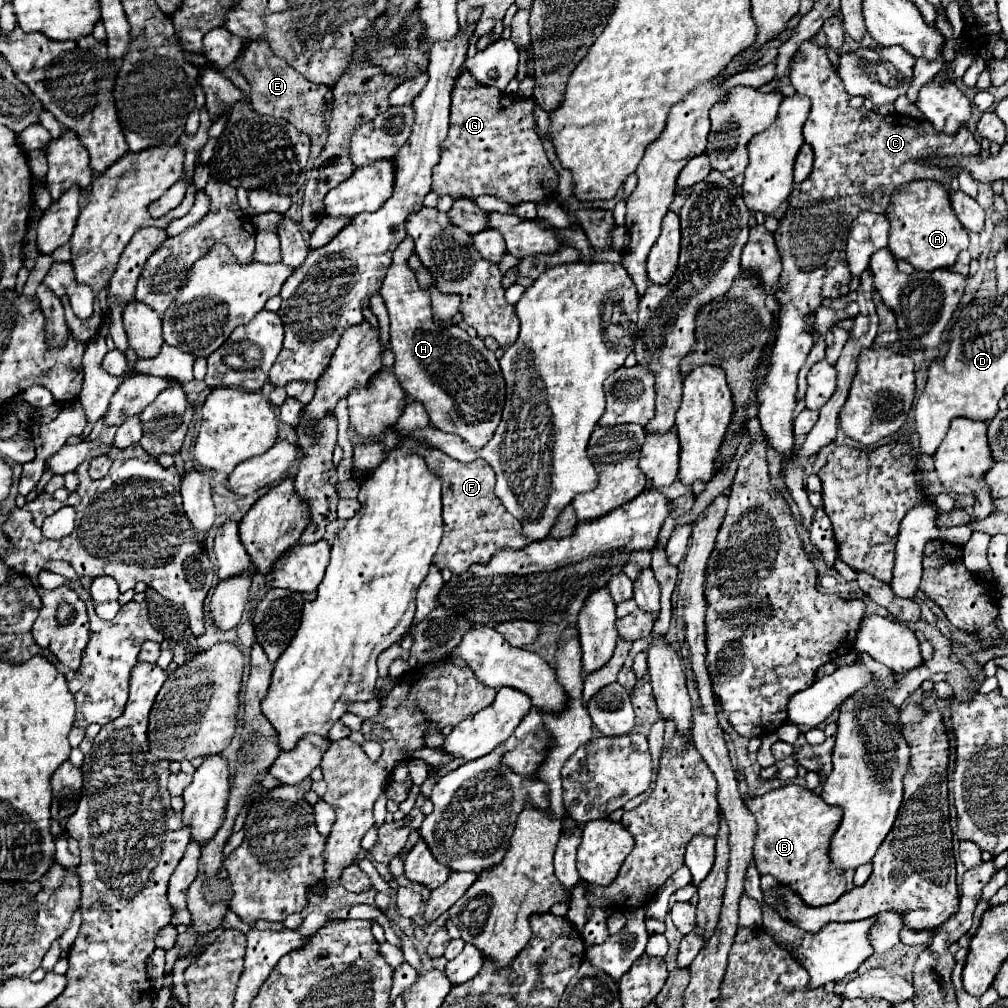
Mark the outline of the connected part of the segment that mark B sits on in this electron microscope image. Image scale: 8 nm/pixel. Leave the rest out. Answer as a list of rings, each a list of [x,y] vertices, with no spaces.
[[[789,784],[763,796],[747,798],[749,812],[757,818],[755,866],[759,874],[771,874],[777,882],[791,888],[807,906],[825,906],[835,902],[847,888],[845,876],[835,870],[827,858],[827,844],[839,826],[841,808],[829,806],[813,790]]]

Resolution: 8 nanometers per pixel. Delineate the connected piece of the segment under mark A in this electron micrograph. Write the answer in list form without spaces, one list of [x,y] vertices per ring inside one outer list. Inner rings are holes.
[[[911,182],[899,188],[887,208],[889,228],[889,250],[895,258],[909,262],[915,270],[949,268],[955,264],[961,250],[969,246],[969,234],[959,224],[949,200],[949,192],[939,182]]]

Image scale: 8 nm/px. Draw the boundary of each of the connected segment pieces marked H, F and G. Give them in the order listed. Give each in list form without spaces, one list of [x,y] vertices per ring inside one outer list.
[[[407,236],[397,246],[397,250],[393,254],[393,262],[391,262],[387,276],[383,278],[383,286],[381,286],[381,296],[385,300],[385,306],[387,306],[389,318],[391,318],[391,350],[395,354],[393,374],[397,376],[401,388],[411,398],[415,398],[417,402],[421,402],[427,408],[431,424],[435,428],[457,434],[467,444],[471,444],[473,448],[479,450],[491,440],[497,424],[501,422],[501,410],[503,410],[503,402],[505,402],[505,380],[501,376],[499,362],[497,362],[495,354],[485,348],[485,344],[479,336],[471,338],[459,326],[441,328],[441,326],[433,324],[431,308],[429,308],[431,300],[425,292],[419,290],[415,272],[411,272],[411,268],[409,268],[411,254],[413,254],[413,240],[411,240],[411,236]]]
[[[419,448],[431,472],[435,472],[443,482],[443,524],[445,532],[433,562],[439,570],[449,568],[453,574],[465,572],[475,562],[487,562],[497,548],[523,548],[527,536],[523,536],[523,524],[515,520],[495,496],[495,472],[493,468],[477,458],[469,464],[457,462],[437,448]]]
[[[465,68],[455,78],[455,88],[451,92],[451,124],[449,134],[441,144],[441,160],[433,168],[433,192],[439,196],[465,196],[477,198],[481,194],[491,194],[503,202],[519,204],[519,202],[543,202],[553,198],[559,184],[559,174],[555,172],[553,164],[549,162],[543,142],[537,134],[535,126],[535,100],[509,96],[499,92],[499,88],[487,88],[479,84],[471,72]]]

